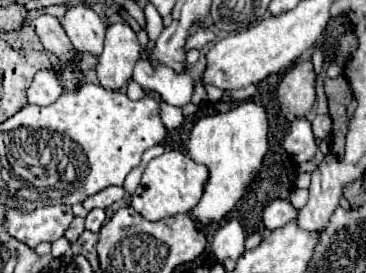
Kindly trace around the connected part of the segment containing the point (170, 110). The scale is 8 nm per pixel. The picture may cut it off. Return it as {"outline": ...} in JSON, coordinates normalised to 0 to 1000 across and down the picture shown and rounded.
{"outline":[[[421,352],[432,374],[437,374],[437,418],[443,418],[443,447],[459,476],[475,476],[486,469],[497,447],[503,447],[503,418],[497,418],[497,396],[481,396],[481,388],[464,388],[464,381],[448,381],[432,352]]]}

